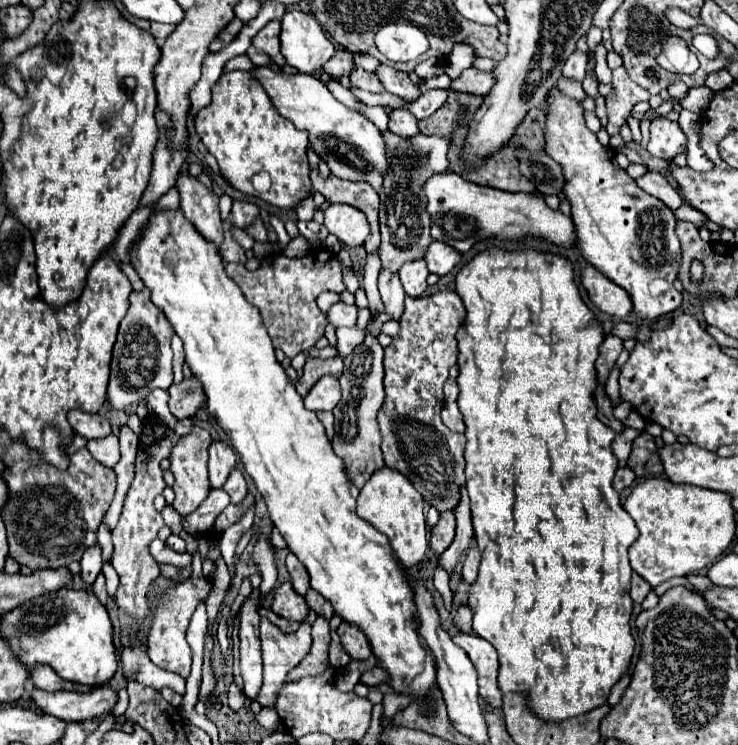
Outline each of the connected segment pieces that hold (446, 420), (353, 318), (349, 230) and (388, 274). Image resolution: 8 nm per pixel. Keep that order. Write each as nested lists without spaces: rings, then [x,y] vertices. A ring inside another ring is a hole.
[[[451,402],[451,404],[445,404],[445,408],[443,408],[443,424],[445,426],[449,426],[451,430],[455,430],[455,432],[463,432],[465,430],[465,424],[463,424],[463,416],[461,416],[461,412],[459,412],[459,406],[455,404],[455,402]]]
[[[337,302],[327,312],[327,322],[335,328],[339,326],[355,326],[357,322],[357,306],[347,306],[343,302]]]
[[[329,204],[325,210],[325,228],[339,238],[341,244],[355,248],[363,246],[369,234],[369,222],[365,214],[347,204]]]
[[[381,268],[379,278],[377,278],[377,286],[379,286],[381,298],[385,304],[385,312],[391,314],[395,320],[399,320],[403,310],[405,310],[405,304],[403,304],[405,290],[399,282],[399,276],[387,268]]]

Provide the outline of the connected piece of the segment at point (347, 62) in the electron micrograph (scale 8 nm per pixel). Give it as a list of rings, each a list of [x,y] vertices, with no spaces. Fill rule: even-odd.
[[[337,50],[331,60],[323,66],[323,70],[331,76],[331,78],[341,78],[347,76],[353,70],[353,54],[347,50]]]

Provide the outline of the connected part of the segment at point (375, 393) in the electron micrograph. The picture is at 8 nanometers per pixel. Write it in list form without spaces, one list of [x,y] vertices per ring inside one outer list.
[[[367,332],[365,342],[361,346],[357,346],[343,360],[343,364],[345,364],[345,368],[343,368],[343,374],[339,376],[343,396],[341,396],[339,404],[333,410],[333,416],[335,416],[335,436],[331,438],[331,444],[333,444],[335,454],[343,460],[347,476],[351,478],[351,482],[357,488],[363,488],[365,482],[373,476],[373,472],[385,466],[383,464],[383,454],[381,454],[381,448],[379,448],[381,446],[381,432],[379,432],[379,426],[377,426],[377,412],[381,410],[381,406],[385,402],[385,390],[383,390],[383,348],[377,342],[377,338],[369,336],[369,332]]]

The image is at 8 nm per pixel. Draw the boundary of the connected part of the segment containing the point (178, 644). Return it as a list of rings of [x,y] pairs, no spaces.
[[[189,578],[181,584],[175,584],[169,590],[163,590],[157,594],[157,604],[153,612],[153,622],[147,634],[147,644],[149,644],[149,658],[163,670],[175,672],[181,678],[187,678],[191,672],[191,648],[185,640],[185,632],[189,626],[189,620],[197,608],[197,604],[205,602],[209,592],[211,592],[213,582],[209,578]]]

